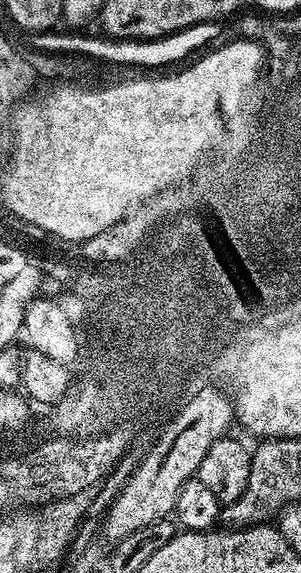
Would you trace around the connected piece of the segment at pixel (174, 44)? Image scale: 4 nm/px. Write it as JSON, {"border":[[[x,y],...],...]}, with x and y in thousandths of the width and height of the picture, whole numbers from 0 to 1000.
{"border":[[[651,45],[638,51],[571,58],[558,65],[518,66],[505,72],[389,72],[359,65],[286,65],[279,61],[193,61],[186,54],[133,54],[110,65],[110,80],[146,91],[203,91],[239,96],[269,96],[322,108],[359,106],[399,113],[465,113],[472,117],[538,117],[605,105],[645,86],[691,73],[704,58],[694,45]]]}

